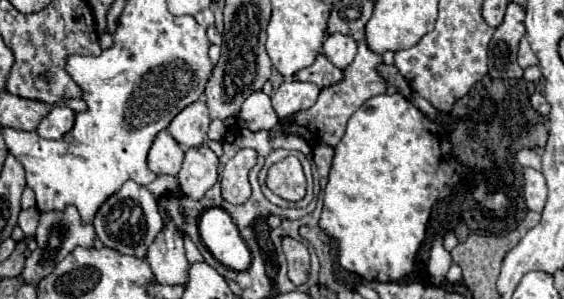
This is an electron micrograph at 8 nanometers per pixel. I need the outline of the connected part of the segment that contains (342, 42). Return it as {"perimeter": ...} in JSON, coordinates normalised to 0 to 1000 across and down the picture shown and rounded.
{"perimeter":[[[582,114],[574,134],[574,181],[589,201],[592,221],[599,221],[603,234],[613,227],[613,214],[621,214],[631,187],[631,134],[628,120],[617,114]]]}

